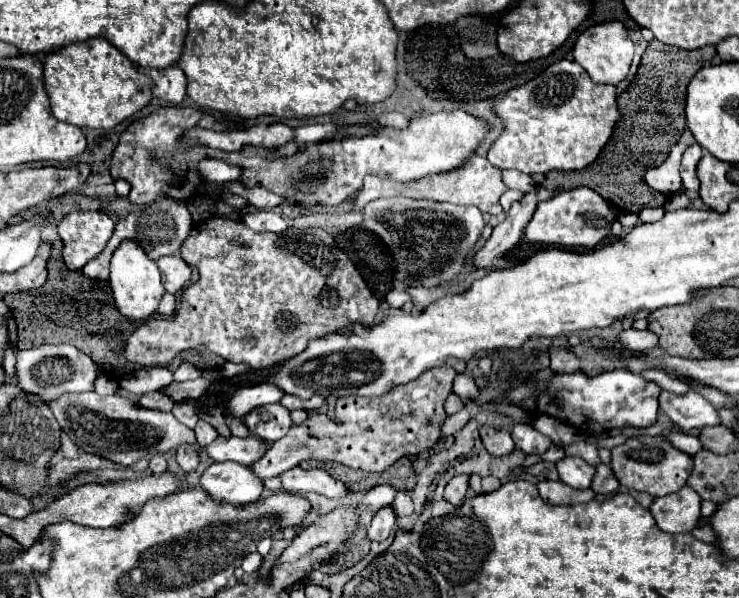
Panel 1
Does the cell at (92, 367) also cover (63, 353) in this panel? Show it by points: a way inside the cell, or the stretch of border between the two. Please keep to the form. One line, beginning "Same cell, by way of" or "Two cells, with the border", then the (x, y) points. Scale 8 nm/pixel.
Same cell, by way of (72, 354)

